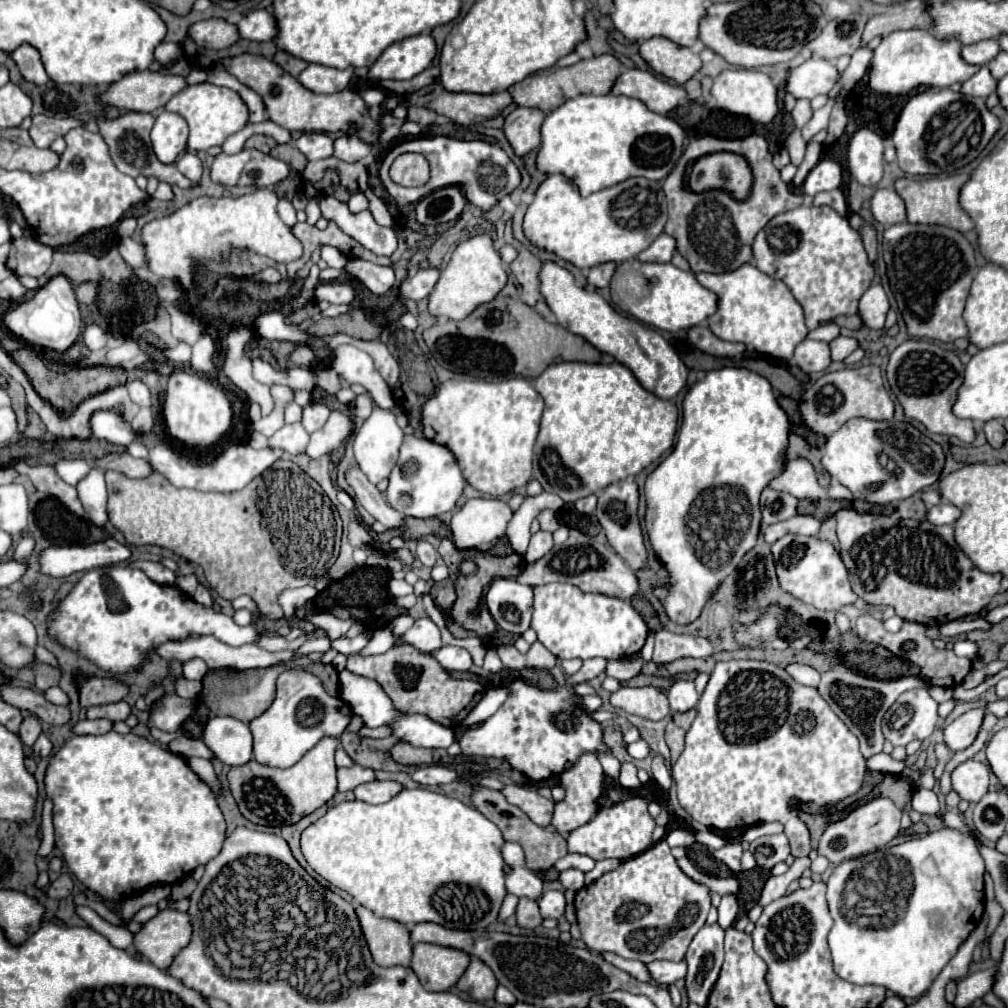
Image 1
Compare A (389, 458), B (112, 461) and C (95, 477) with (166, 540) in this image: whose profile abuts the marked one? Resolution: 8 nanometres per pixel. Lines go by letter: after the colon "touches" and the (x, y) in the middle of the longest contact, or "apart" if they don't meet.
A: apart
B: touches (129, 476)
C: touches (107, 499)

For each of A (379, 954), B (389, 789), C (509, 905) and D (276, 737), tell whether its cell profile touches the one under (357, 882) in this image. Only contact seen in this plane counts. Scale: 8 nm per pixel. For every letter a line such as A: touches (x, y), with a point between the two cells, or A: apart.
A: touches (381, 916)
B: touches (376, 804)
C: touches (500, 907)
D: apart

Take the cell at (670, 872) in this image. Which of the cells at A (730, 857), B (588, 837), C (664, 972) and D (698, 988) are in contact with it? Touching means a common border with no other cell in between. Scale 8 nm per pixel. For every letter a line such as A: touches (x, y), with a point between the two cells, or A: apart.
A: apart
B: touches (638, 853)
C: touches (666, 960)
D: touches (691, 940)

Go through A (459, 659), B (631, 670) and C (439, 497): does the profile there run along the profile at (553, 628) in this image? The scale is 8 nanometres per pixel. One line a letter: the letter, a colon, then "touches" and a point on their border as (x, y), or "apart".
A: apart
B: touches (615, 659)
C: apart

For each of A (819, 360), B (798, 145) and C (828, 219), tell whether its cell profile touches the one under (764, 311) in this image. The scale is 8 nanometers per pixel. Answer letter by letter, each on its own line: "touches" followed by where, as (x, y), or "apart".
A: touches (796, 346)
B: apart
C: touches (788, 288)

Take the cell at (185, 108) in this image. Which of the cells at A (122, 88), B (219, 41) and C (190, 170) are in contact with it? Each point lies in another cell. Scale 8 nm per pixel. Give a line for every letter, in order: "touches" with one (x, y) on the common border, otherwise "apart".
A: touches (175, 94)
B: apart
C: touches (192, 151)

